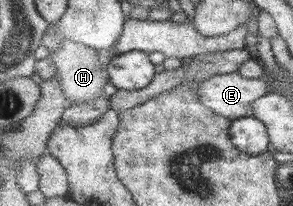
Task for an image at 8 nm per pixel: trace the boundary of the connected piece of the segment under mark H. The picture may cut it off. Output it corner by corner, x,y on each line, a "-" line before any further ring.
66,36
60,48
50,56
58,69
55,79
62,85
66,97
76,104
98,99
104,85
111,82
98,52

